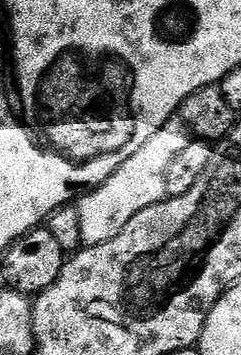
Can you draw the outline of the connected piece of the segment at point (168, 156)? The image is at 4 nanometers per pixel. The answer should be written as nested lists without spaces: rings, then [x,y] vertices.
[[[175,116],[131,160],[127,160],[103,184],[92,187],[80,195],[76,203],[79,214],[79,232],[85,246],[103,244],[107,240],[115,240],[123,228],[127,228],[131,216],[143,212],[143,208],[151,208],[151,204],[164,202],[167,197],[167,167],[183,148],[191,141],[189,129],[181,123],[180,117]]]

